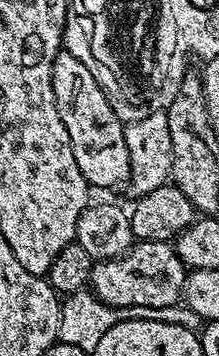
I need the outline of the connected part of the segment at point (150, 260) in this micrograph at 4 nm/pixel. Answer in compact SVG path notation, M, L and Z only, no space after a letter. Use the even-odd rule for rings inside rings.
M138 241L116 259L95 262L89 284L93 293L111 307L162 308L179 302L188 271L173 246L166 241Z

